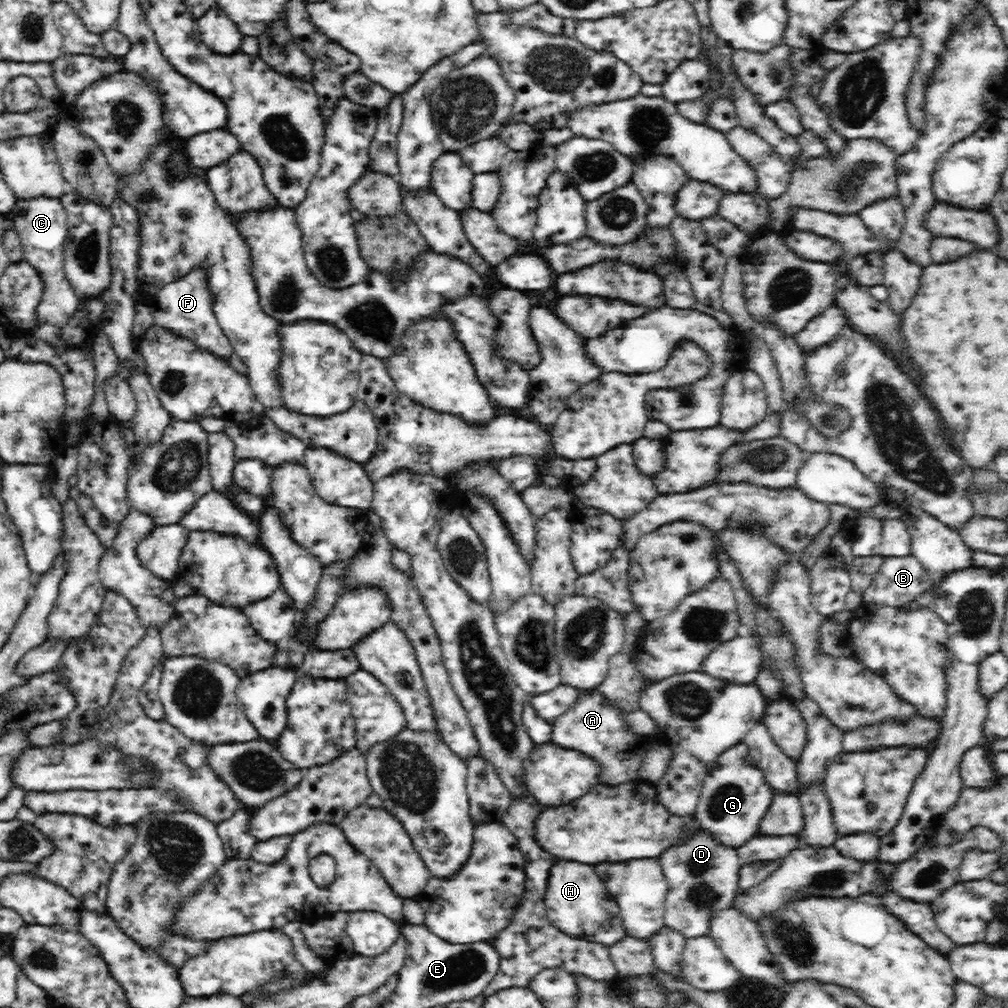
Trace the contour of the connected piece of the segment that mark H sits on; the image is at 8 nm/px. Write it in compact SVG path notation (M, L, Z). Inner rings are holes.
M557 858L550 864L546 878L545 905L550 923L569 933L573 938L585 938L608 947L625 936L615 898L612 897L611 892L608 892L600 873L597 872L596 865Z

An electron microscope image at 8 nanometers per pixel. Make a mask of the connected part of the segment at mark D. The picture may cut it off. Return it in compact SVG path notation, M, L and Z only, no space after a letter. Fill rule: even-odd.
M688 813L678 826L674 844L656 858L667 880L665 926L677 929L686 937L709 935L709 921L714 912L735 903L740 867L744 865L737 847L724 844L706 830L694 813Z

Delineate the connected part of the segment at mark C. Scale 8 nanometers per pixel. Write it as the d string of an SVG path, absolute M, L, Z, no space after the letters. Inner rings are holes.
M30 196L16 201L9 213L14 219L15 232L21 240L24 259L33 264L44 276L46 288L37 313L40 327L30 332L35 338L45 340L54 346L63 346L57 334L60 328L71 323L72 316L78 308L79 296L64 272L64 250L67 242L67 212L60 196Z

